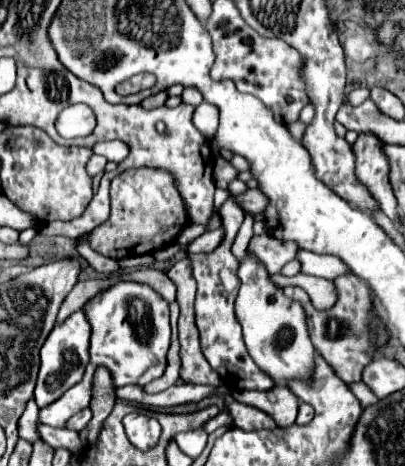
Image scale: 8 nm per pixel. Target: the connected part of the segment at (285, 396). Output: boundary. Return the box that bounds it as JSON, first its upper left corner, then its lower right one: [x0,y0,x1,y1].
[236,386,298,426]

